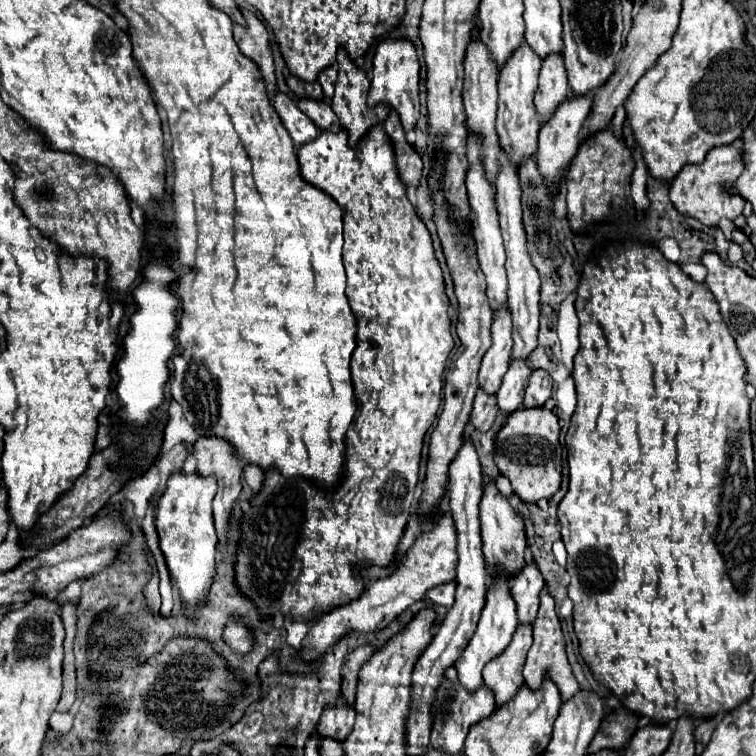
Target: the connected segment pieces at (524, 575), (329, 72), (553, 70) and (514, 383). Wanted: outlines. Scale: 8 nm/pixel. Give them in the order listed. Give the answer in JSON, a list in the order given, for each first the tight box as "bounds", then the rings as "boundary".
[{"bounds":[513,562,545,622],"boundary":[[[535,562],[525,564],[513,578],[513,596],[517,602],[519,622],[533,622],[539,610],[539,594],[545,586],[545,580]]]},{"bounds":[319,64,337,100],"boundary":[[[331,64],[329,68],[325,68],[321,74],[319,74],[319,84],[323,86],[323,94],[327,100],[333,98],[333,86],[335,86],[335,80],[337,80],[337,64]]]},{"bounds":[535,54,569,122],"boundary":[[[551,54],[543,58],[539,88],[535,92],[535,108],[541,114],[541,120],[545,122],[555,112],[557,104],[563,102],[567,96],[569,96],[569,82],[567,82],[563,56]]]},{"bounds":[497,360,531,412],"boundary":[[[511,360],[511,366],[507,370],[507,374],[503,376],[503,384],[497,392],[497,404],[501,412],[513,412],[517,408],[521,408],[523,402],[523,394],[525,388],[529,384],[529,376],[531,376],[531,368],[527,366],[527,360]]]}]

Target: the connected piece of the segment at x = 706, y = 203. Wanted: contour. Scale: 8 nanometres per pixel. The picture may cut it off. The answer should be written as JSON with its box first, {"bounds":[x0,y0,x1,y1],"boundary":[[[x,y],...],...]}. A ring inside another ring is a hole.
{"bounds":[669,144,745,226],"boundary":[[[729,144],[729,146],[713,148],[707,154],[703,164],[687,164],[671,182],[669,198],[675,204],[675,208],[681,214],[697,218],[707,226],[717,226],[721,218],[735,220],[743,212],[745,200],[739,194],[735,194],[735,192],[731,192],[723,186],[729,184],[729,182],[735,182],[739,178],[739,174],[743,172],[745,164],[743,164],[741,154],[743,154],[741,150],[737,150],[733,144]]]}

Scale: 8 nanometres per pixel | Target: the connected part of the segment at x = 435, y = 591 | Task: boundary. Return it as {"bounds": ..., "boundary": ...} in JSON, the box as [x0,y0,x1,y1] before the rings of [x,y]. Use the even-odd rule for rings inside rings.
{"bounds":[427,582,455,608],"boundary":[[[447,582],[443,586],[435,586],[427,592],[427,598],[435,604],[441,604],[445,608],[449,608],[455,600],[455,582]]]}

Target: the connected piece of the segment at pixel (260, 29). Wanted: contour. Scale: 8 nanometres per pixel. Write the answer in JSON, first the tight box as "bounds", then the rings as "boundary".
{"bounds":[235,8,275,96],"boundary":[[[241,8],[241,14],[245,16],[247,24],[239,26],[235,24],[235,42],[239,44],[241,52],[245,56],[249,56],[251,60],[257,62],[265,82],[267,82],[267,90],[273,96],[275,92],[275,64],[273,64],[273,54],[269,48],[269,34],[265,30],[265,24],[249,10]]]}

